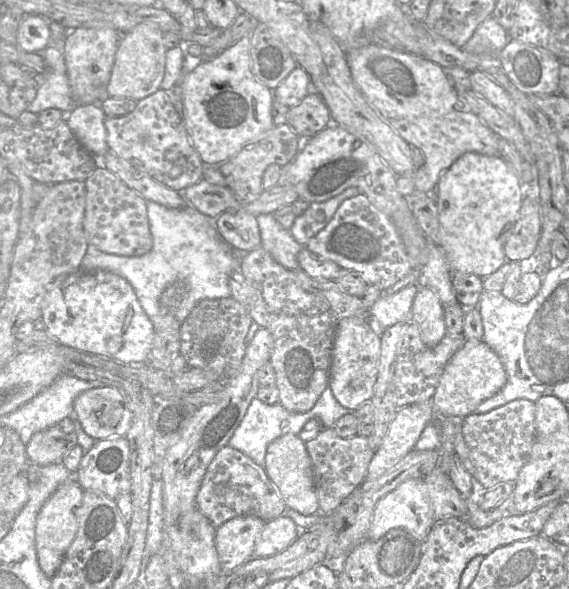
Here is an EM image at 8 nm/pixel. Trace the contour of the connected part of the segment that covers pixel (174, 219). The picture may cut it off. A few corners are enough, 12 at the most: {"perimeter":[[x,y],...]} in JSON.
{"perimeter":[[147,201],[152,249],[118,256],[88,244],[81,267],[132,286],[148,317],[185,279],[176,314],[231,297],[240,258],[191,205]]}

